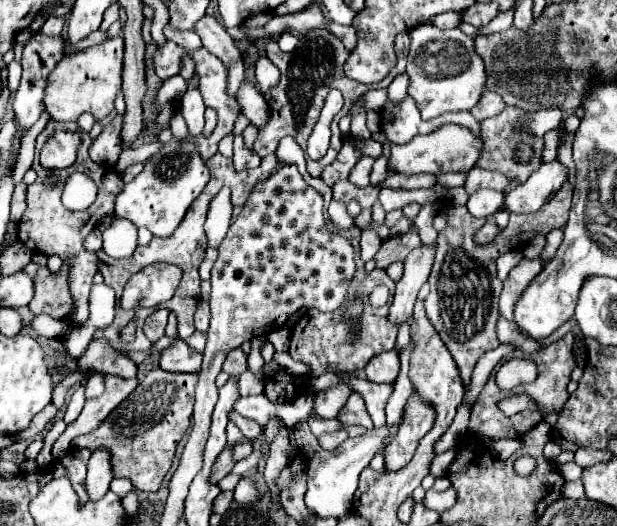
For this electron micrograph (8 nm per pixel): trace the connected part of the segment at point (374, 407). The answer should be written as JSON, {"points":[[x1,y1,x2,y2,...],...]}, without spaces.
{"points":[[338,373,352,389,356,389,364,401,366,401,366,407,368,407,368,413,374,421,374,427,382,427,386,423,386,417,384,417,384,407,386,407,386,401,390,397,390,393,394,391,394,385,376,385,376,383,370,383,368,379,358,379,354,375,348,375,348,373]]}

